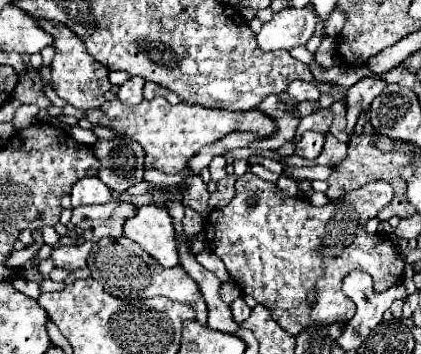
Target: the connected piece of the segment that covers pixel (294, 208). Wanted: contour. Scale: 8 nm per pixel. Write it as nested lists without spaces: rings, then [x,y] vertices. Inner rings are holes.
[[[248,171],[246,175],[236,179],[236,195],[234,199],[212,213],[208,213],[204,221],[204,233],[208,239],[210,249],[222,259],[226,271],[234,279],[234,283],[242,289],[244,295],[254,295],[254,299],[266,307],[270,307],[272,317],[278,325],[282,325],[292,335],[298,335],[304,327],[310,325],[330,325],[330,323],[346,323],[356,313],[354,301],[350,301],[340,285],[342,279],[358,269],[366,271],[374,279],[374,291],[384,291],[396,285],[404,271],[404,259],[400,251],[390,243],[390,239],[380,235],[368,235],[364,231],[364,223],[378,215],[378,211],[394,197],[390,183],[374,181],[356,191],[350,191],[342,199],[330,201],[324,207],[312,207],[308,201],[300,197],[284,195],[274,183],[262,181],[258,175]],[[250,199],[256,199],[250,205]],[[308,291],[316,291],[318,299],[314,303],[308,301]]]

